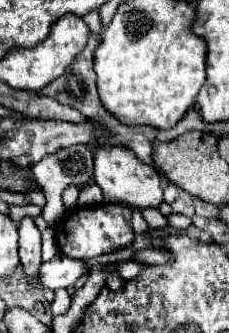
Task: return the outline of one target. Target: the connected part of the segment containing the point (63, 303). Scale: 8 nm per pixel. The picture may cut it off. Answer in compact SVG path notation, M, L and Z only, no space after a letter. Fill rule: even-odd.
M57 289L55 291L55 299L51 301L51 313L53 313L53 317L67 313L69 305L71 305L71 297L69 297L67 289Z

